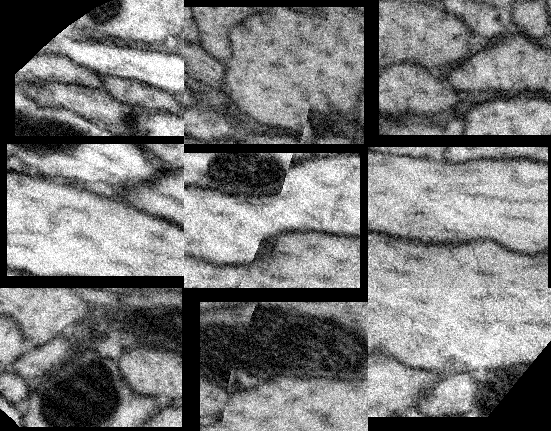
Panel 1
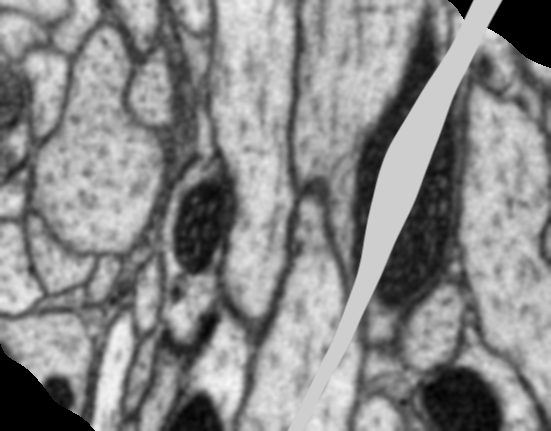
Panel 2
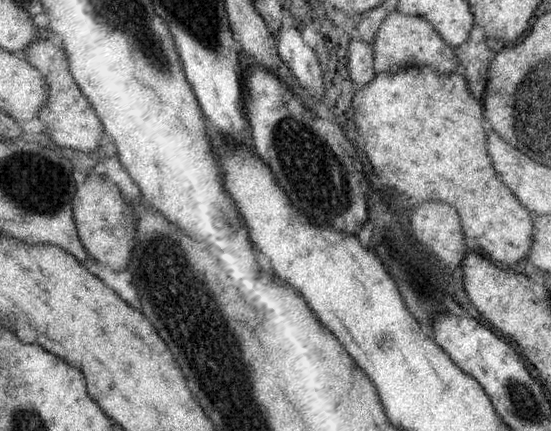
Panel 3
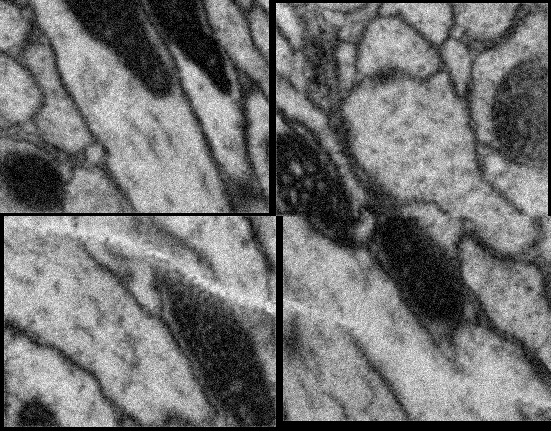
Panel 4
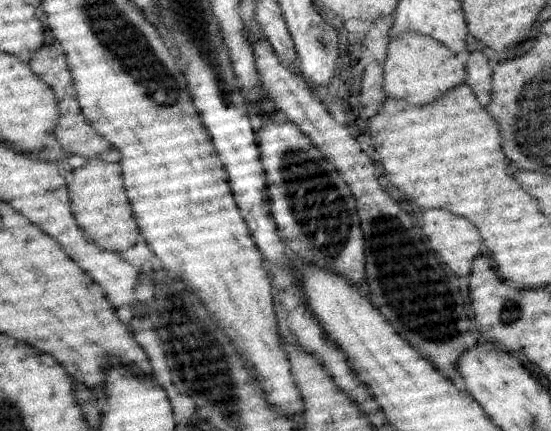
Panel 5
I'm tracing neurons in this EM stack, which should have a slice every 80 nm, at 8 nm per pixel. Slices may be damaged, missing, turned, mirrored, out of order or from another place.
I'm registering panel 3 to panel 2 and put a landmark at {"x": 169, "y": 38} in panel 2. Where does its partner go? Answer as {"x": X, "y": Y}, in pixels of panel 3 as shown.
{"x": 451, "y": 287}

